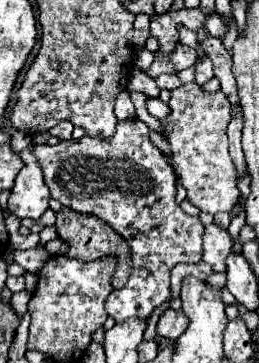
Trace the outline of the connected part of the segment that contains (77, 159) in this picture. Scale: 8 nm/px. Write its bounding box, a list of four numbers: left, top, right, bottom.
[34,118,204,322]

